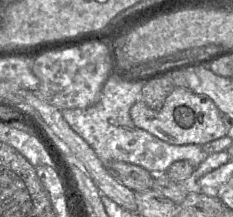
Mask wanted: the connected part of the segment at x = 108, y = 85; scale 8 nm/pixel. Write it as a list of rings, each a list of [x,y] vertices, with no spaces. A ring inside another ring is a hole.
[[[121,72],[120,77],[112,74],[104,84],[98,102],[84,109],[63,109],[61,110],[62,116],[70,125],[70,127],[93,148],[103,163],[109,163],[113,161],[132,163],[145,168],[152,174],[165,173],[167,169],[176,161],[188,161],[193,166],[197,167],[208,156],[207,153],[202,149],[201,145],[169,144],[152,135],[151,133],[137,127],[131,119],[131,107],[135,102],[141,99],[143,84],[146,82],[149,81],[128,73]]]

